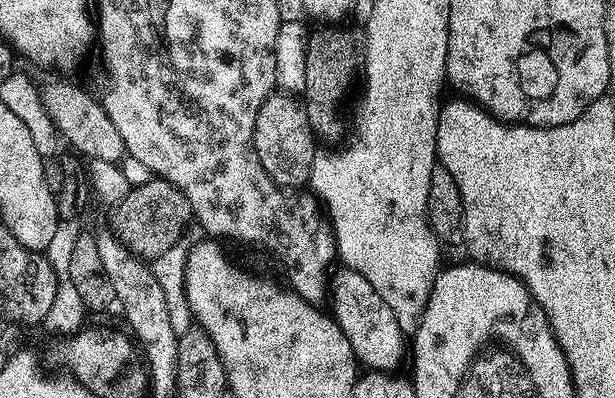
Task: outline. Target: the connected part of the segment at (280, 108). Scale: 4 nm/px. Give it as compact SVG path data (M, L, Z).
M272 93L257 113L257 121L251 138L259 164L267 176L281 189L299 187L311 178L313 157L317 154L317 136L311 130L300 100L286 93Z

